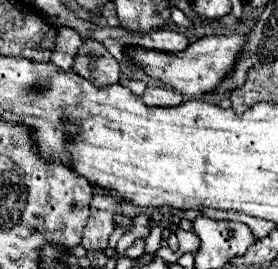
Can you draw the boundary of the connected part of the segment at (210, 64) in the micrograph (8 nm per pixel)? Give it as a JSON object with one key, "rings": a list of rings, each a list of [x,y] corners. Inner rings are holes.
{"rings":[[[230,34],[230,36],[206,36],[190,44],[186,50],[168,54],[168,52],[156,52],[156,50],[146,50],[146,48],[134,48],[134,62],[144,68],[144,72],[150,78],[162,80],[164,84],[170,84],[182,94],[190,96],[204,96],[208,92],[214,92],[218,84],[232,72],[234,60],[238,60],[238,52],[246,46],[246,36],[244,34]]]}

